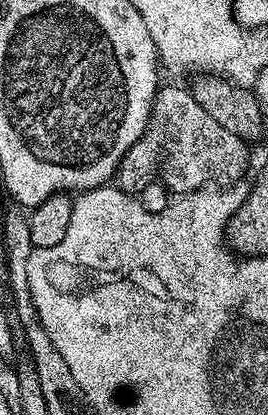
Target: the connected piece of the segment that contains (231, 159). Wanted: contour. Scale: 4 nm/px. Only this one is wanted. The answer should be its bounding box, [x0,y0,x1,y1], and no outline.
[116,86,250,197]

